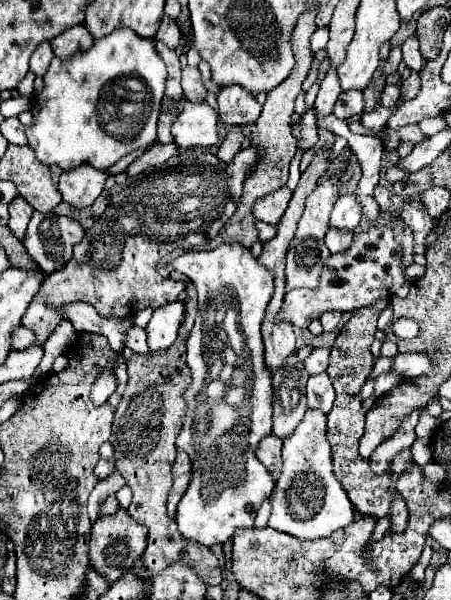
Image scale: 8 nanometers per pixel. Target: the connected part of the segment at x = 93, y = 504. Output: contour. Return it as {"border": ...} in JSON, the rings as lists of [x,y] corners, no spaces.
{"border":[[[114,472],[114,476],[110,476],[108,480],[100,480],[96,484],[96,488],[90,492],[90,500],[88,500],[88,514],[92,520],[98,518],[98,512],[100,512],[100,506],[102,502],[110,496],[110,494],[116,494],[122,486],[124,486],[124,478],[120,472]]]}

